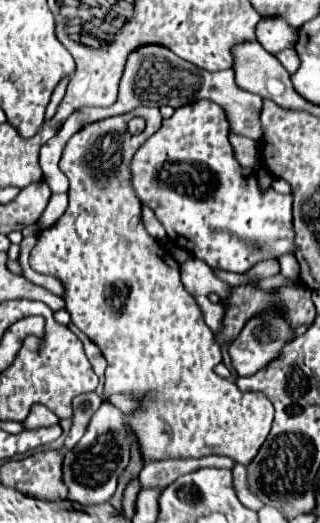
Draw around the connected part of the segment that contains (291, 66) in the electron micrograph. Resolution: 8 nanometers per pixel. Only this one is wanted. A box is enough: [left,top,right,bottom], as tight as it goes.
[276,48,301,74]

